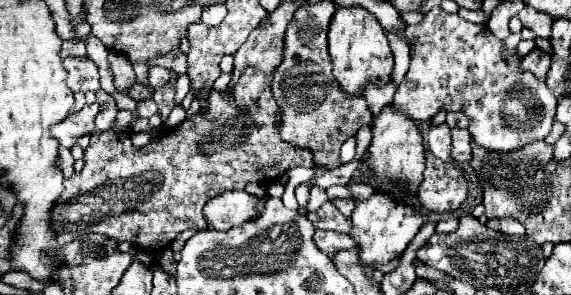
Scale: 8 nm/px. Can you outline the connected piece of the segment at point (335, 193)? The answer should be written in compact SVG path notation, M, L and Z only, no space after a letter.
M332 185L332 187L326 189L326 193L328 193L328 199L330 199L330 201L334 201L334 199L352 199L352 201L356 201L356 199L352 197L348 185Z

